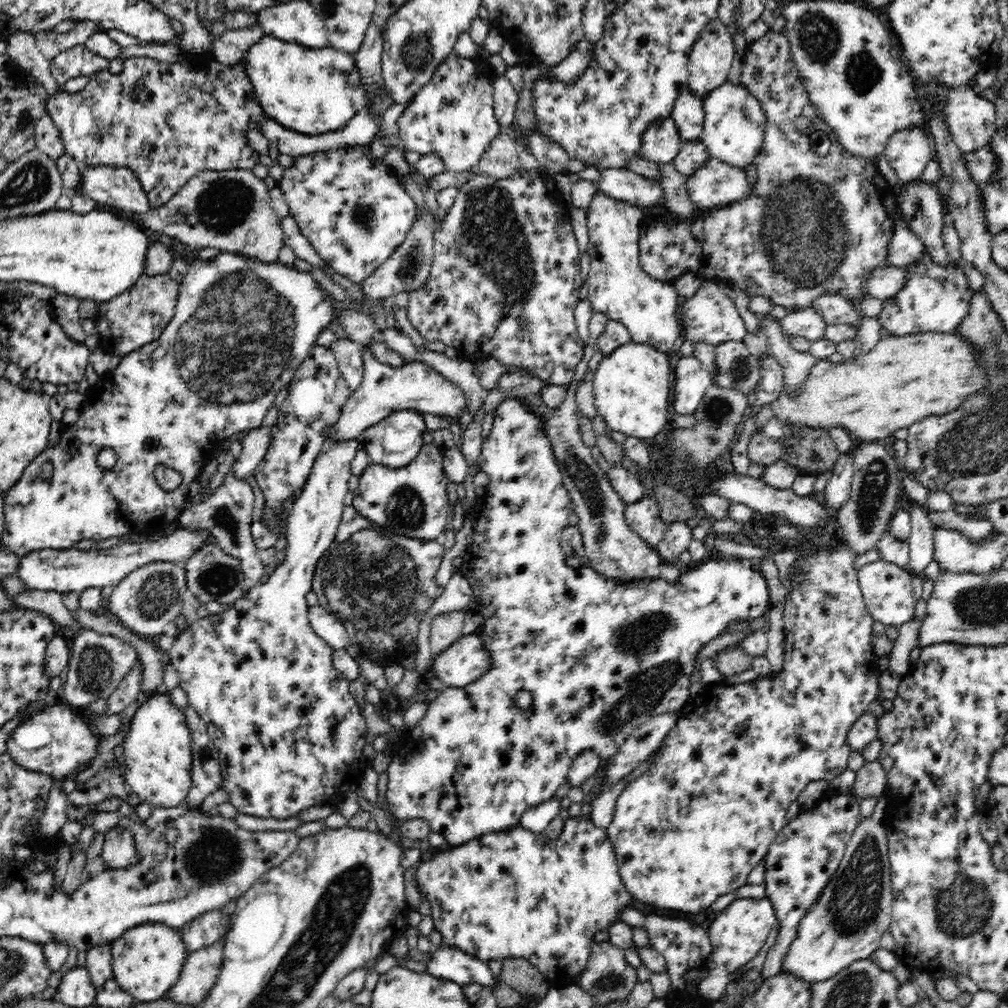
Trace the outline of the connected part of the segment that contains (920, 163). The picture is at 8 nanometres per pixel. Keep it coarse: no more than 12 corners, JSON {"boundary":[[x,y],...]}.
{"boundary":[[925,125],[890,136],[883,155],[900,182],[935,159]]}

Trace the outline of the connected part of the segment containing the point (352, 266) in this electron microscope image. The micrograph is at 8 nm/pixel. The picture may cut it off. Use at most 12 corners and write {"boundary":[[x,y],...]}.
{"boundary":[[351,145],[278,181],[323,262],[360,284],[404,243],[405,178]]}

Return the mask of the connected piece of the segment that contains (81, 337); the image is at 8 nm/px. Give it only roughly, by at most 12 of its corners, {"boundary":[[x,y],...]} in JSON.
{"boundary":[[56,293],[52,313],[62,330],[76,343],[84,343],[80,324],[80,298]]}

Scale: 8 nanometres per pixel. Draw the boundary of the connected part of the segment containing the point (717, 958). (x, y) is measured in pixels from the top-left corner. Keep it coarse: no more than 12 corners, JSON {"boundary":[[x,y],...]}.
{"boundary":[[739,898],[709,926],[698,982],[721,1000],[728,976],[764,946],[776,922],[770,899]]}

